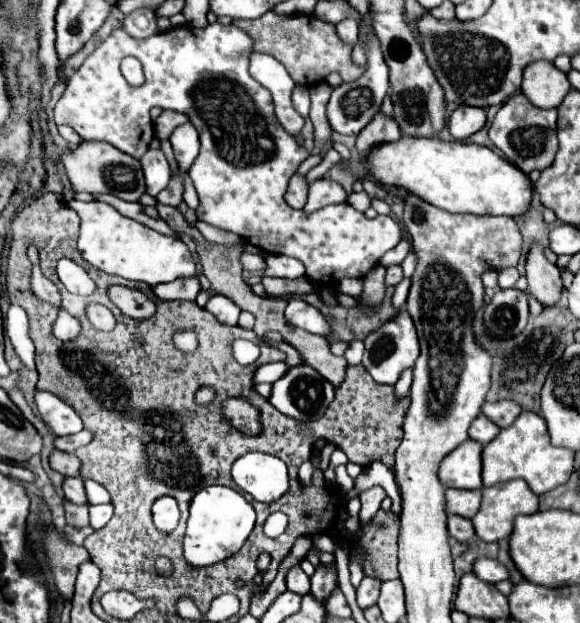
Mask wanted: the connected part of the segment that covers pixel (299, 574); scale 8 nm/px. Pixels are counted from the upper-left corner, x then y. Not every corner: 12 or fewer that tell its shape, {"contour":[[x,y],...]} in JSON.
{"contour":[[296,565],[288,571],[286,587],[298,595],[310,591],[310,577]]}

